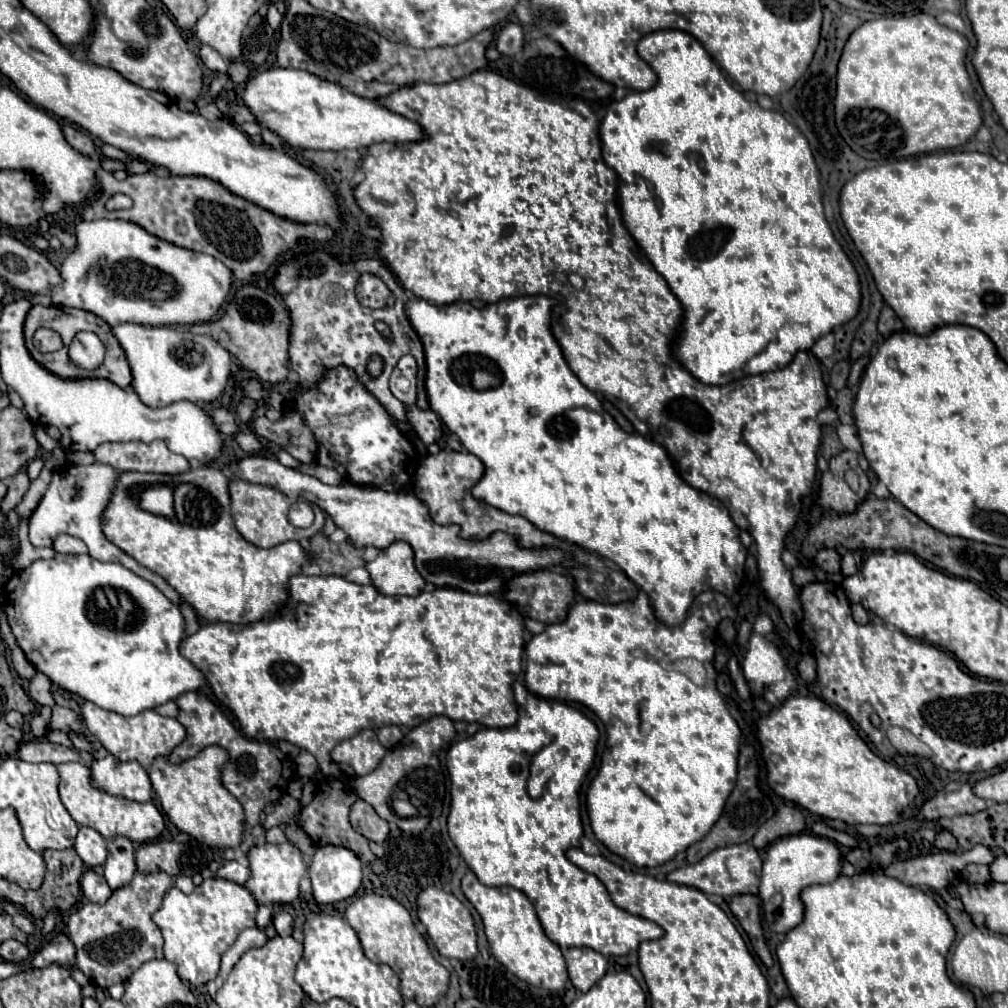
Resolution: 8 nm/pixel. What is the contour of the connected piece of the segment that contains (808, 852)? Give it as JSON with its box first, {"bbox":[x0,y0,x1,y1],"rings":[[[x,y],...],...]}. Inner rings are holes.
{"bbox":[759,835,839,933],"rings":[[[789,835],[777,839],[769,849],[763,861],[763,875],[759,885],[759,897],[763,901],[765,923],[773,933],[787,933],[803,919],[803,905],[799,899],[801,889],[809,885],[825,885],[839,877],[839,849],[821,837],[813,835]]]}

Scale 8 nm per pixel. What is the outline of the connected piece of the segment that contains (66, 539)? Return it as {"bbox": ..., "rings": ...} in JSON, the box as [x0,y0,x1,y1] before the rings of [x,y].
{"bbox":[53,535,87,555],"rings":[[[57,535],[53,539],[53,549],[57,553],[67,553],[67,555],[77,555],[77,553],[87,553],[87,545],[73,535]]]}

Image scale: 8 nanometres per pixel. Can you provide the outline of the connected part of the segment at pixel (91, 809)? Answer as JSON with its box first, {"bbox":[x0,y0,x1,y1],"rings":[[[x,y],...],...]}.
{"bbox":[57,763,165,843],"rings":[[[61,763],[61,765],[57,765],[57,769],[61,775],[61,783],[59,783],[61,801],[63,801],[65,809],[69,811],[69,815],[79,825],[93,827],[107,841],[115,839],[115,835],[123,835],[123,837],[131,839],[133,843],[147,843],[147,841],[159,837],[159,833],[163,831],[163,827],[165,827],[163,815],[159,813],[159,809],[151,801],[147,801],[147,803],[121,801],[119,797],[113,797],[113,795],[107,795],[107,793],[93,789],[89,785],[91,771],[83,763]]]}

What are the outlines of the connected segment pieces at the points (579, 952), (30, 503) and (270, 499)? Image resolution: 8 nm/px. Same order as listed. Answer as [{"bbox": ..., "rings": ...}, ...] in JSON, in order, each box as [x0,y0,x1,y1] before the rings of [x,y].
[{"bbox":[565,947,608,993],"rings":[[[571,947],[565,951],[565,961],[569,969],[569,979],[573,987],[581,993],[587,993],[608,970],[608,960],[587,947]]]},{"bbox":[15,469,51,521],"rings":[[[43,469],[41,475],[31,481],[31,485],[29,485],[27,493],[23,495],[21,503],[15,507],[15,511],[17,511],[17,515],[19,515],[19,521],[25,519],[25,517],[29,517],[29,513],[37,507],[37,503],[41,501],[43,493],[45,493],[45,489],[47,489],[47,485],[49,485],[49,481],[51,481],[51,471],[49,471],[49,469]]]},{"bbox":[229,481,325,547],"rings":[[[231,481],[229,485],[229,493],[231,493],[231,501],[233,501],[233,515],[235,515],[235,527],[241,533],[241,537],[257,547],[275,547],[279,543],[285,541],[307,541],[311,539],[315,533],[321,531],[325,517],[323,513],[315,513],[315,521],[309,529],[297,529],[289,523],[289,507],[293,503],[293,499],[289,499],[287,495],[283,495],[277,489],[271,487],[263,487],[263,485],[253,485],[253,483],[245,483],[245,481]]]}]

